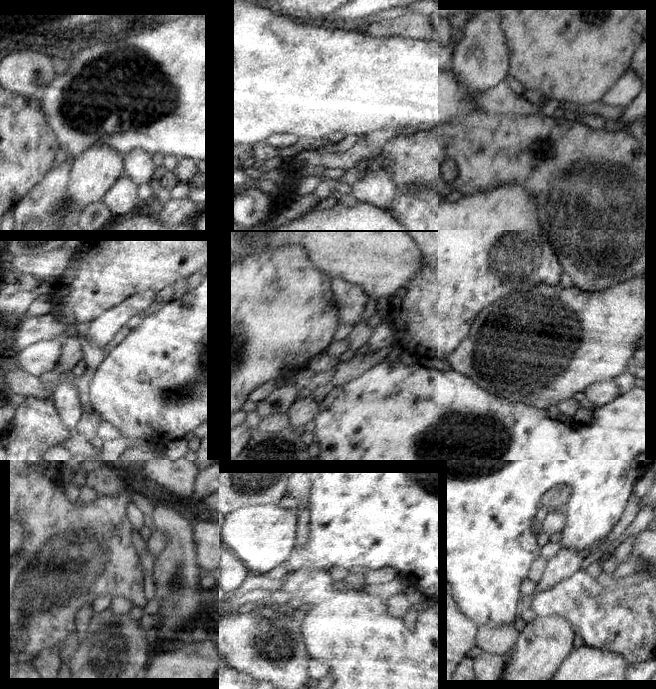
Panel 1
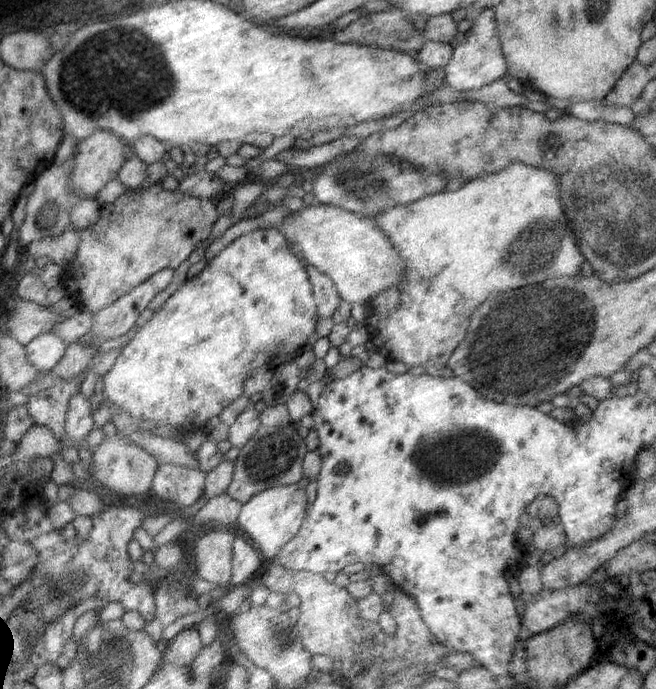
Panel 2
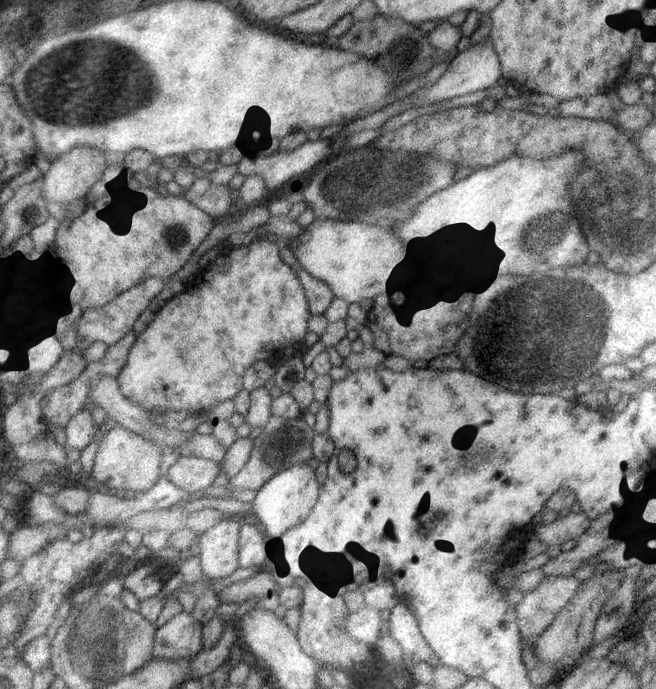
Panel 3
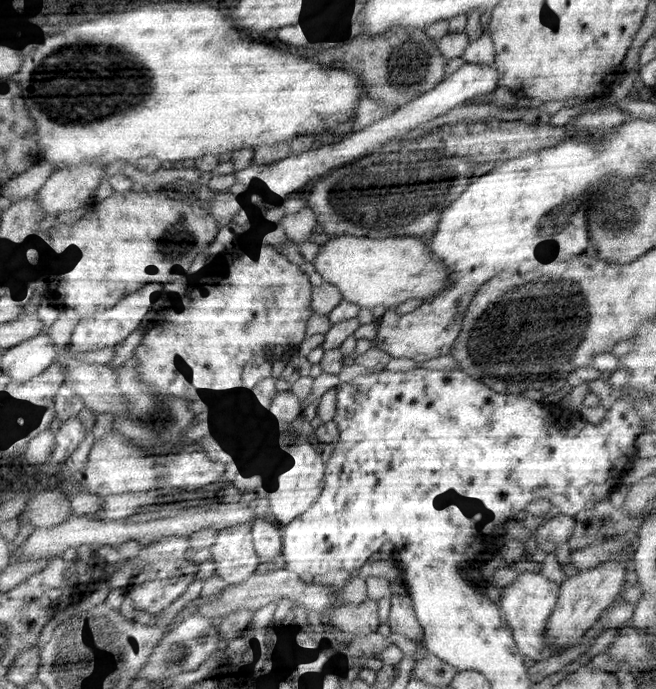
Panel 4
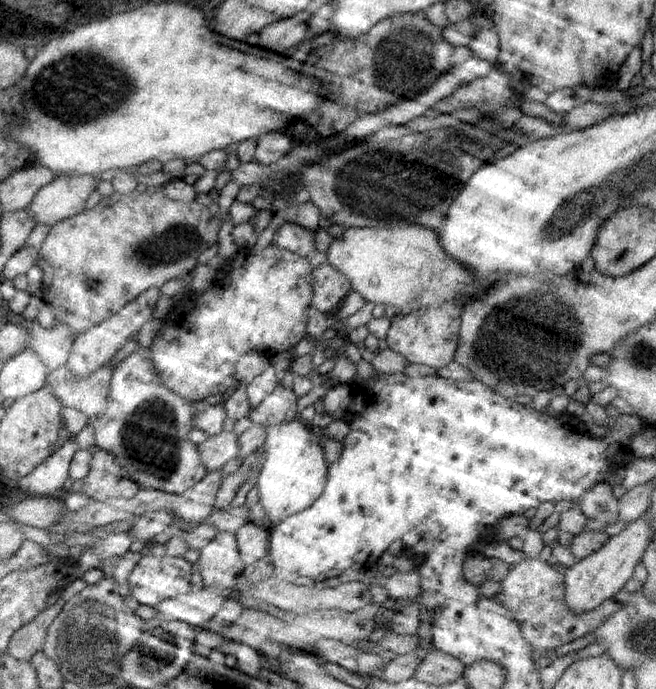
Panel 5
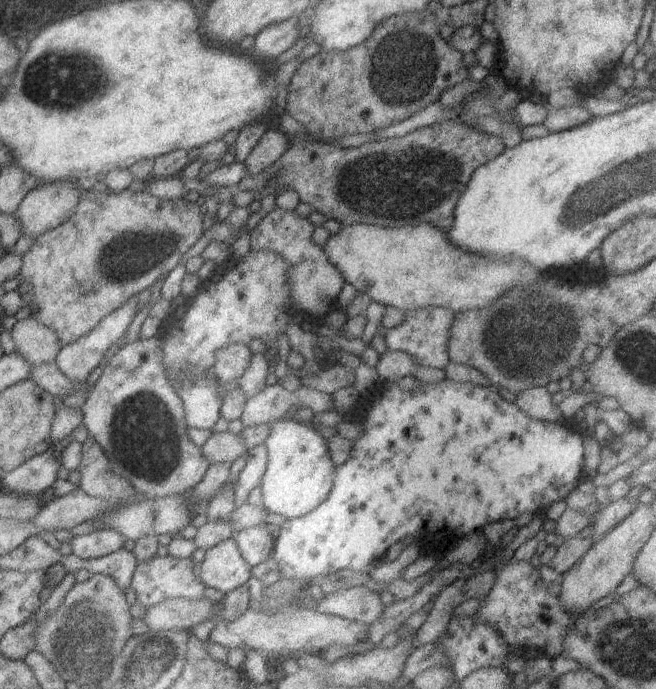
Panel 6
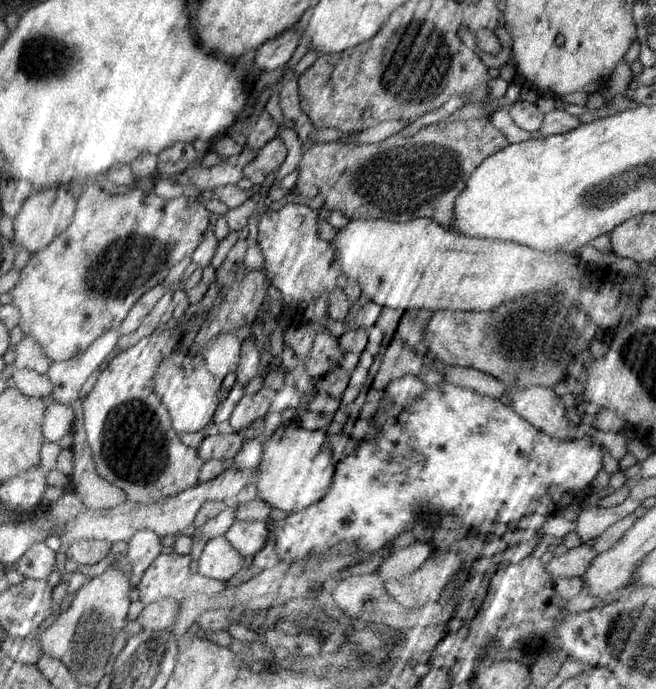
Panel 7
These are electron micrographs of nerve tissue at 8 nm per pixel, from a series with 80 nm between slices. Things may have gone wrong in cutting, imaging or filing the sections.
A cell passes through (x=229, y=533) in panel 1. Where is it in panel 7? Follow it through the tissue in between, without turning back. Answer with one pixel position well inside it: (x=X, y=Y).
(x=295, y=468)

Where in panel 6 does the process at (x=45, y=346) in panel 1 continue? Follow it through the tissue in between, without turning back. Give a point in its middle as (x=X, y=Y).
(x=11, y=368)

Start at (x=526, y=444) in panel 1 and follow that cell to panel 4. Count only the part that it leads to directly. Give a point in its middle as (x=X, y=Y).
(x=416, y=457)

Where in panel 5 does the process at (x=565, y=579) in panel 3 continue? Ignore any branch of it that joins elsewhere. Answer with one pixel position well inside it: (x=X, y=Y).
(x=533, y=591)

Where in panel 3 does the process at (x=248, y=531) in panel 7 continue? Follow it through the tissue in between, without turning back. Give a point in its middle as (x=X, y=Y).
(x=252, y=550)

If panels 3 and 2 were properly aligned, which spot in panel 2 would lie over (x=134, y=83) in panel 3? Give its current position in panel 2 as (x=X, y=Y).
(x=146, y=76)

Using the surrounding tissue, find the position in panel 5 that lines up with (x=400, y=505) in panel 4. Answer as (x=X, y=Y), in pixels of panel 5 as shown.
(x=411, y=510)

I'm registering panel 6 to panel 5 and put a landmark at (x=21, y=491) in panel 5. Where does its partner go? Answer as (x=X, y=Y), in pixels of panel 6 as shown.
(x=18, y=482)

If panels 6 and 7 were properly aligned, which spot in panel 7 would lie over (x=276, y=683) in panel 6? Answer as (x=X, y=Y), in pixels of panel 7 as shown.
(x=274, y=669)

